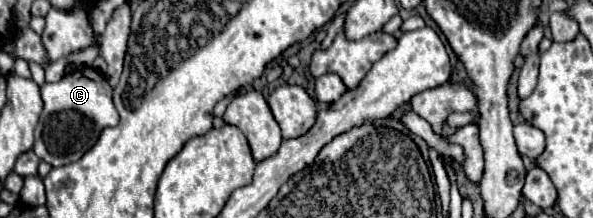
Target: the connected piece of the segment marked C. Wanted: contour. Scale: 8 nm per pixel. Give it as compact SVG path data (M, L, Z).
M93 67L75 69L57 83L45 83L41 87L43 111L35 129L35 155L53 167L79 161L99 141L103 129L119 123L111 93L107 79Z

